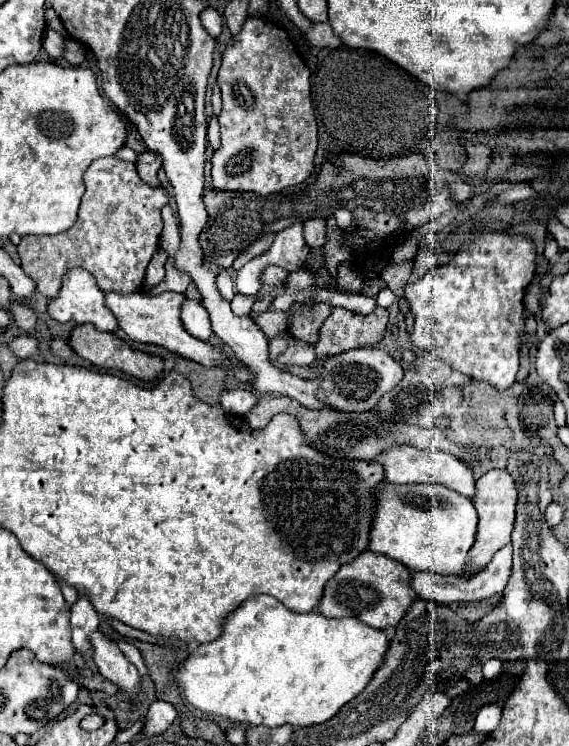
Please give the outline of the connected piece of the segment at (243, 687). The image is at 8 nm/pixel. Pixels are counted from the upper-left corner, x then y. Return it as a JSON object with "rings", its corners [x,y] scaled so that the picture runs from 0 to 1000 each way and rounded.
{"rings":[[[448,798],[392,832],[388,851],[378,859],[346,865],[297,905],[325,937],[357,956],[378,956],[427,972],[490,975],[508,969],[543,975],[582,964],[610,937],[620,937],[649,916],[649,908],[673,889],[680,867],[677,846],[656,843],[631,830],[575,830],[557,819],[515,822],[483,800]]]}

